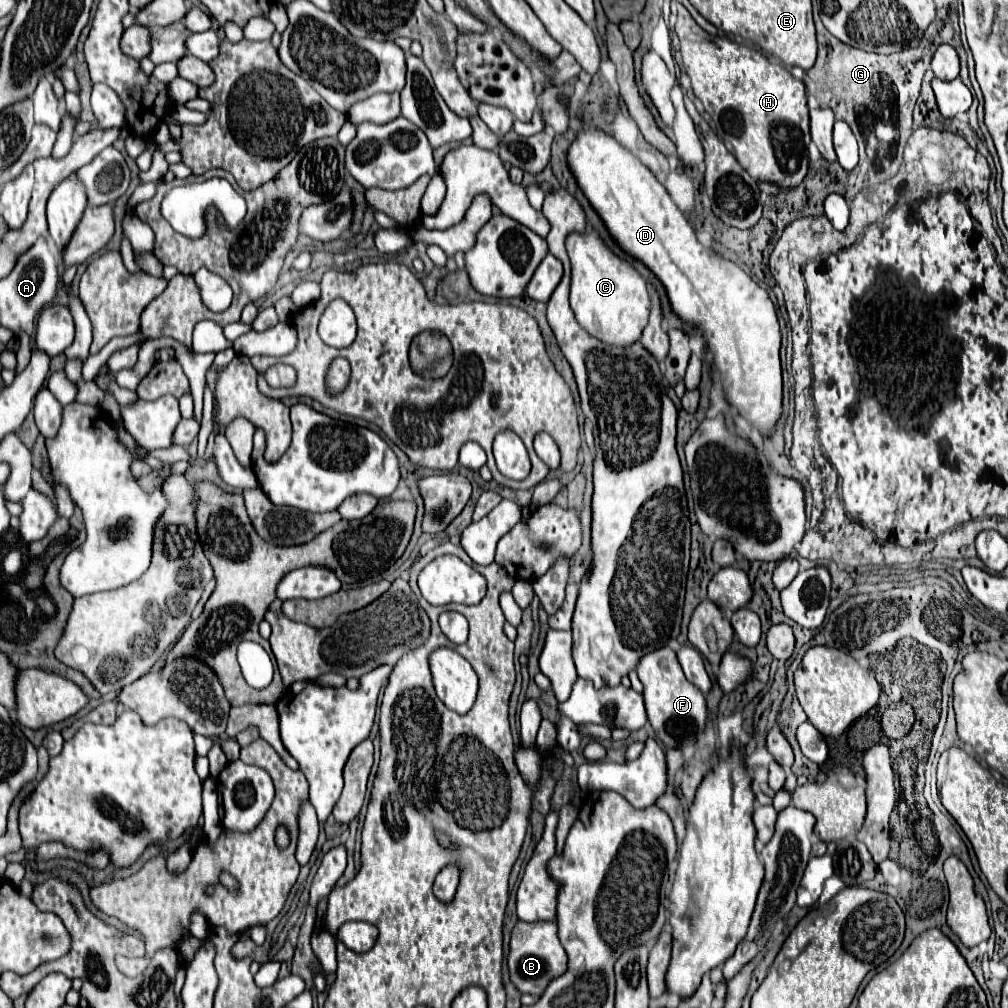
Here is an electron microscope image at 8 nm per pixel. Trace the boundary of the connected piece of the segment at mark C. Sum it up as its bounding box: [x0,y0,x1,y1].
[566,228,650,346]

